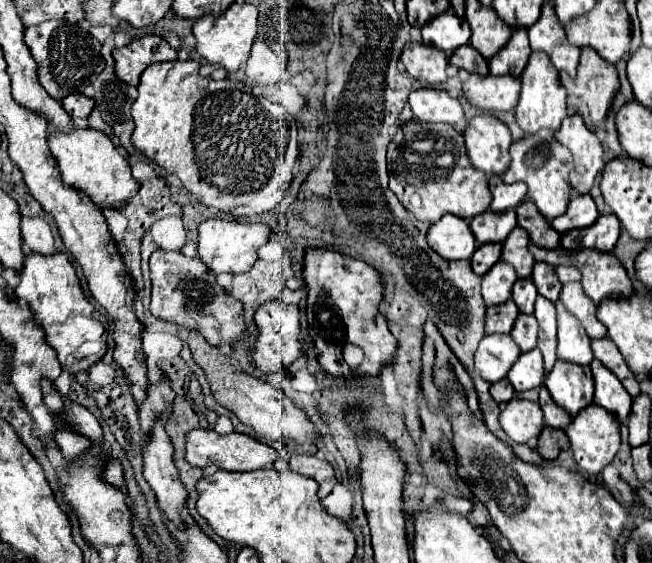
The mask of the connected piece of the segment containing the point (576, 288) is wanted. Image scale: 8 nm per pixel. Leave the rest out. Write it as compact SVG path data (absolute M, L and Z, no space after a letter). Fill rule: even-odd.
M565 283L561 289L561 303L565 309L579 319L583 329L591 339L603 339L605 337L605 327L599 323L595 317L595 305L593 301L583 293L581 283Z

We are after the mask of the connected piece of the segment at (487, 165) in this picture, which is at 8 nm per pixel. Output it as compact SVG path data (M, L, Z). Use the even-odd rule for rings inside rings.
M477 115L463 133L471 165L487 175L501 175L507 171L511 157L511 133L505 123L491 115Z

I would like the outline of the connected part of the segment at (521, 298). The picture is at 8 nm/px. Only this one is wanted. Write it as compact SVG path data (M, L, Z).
M517 279L517 283L513 285L513 299L515 299L515 305L519 307L521 313L531 315L535 299L537 299L537 289L535 289L533 281L531 279Z

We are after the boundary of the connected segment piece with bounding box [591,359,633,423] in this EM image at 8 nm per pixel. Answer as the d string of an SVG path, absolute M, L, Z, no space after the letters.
M597 359L591 361L591 371L595 379L595 399L593 403L607 409L609 413L615 415L619 423L623 423L631 411L633 399L625 391L625 387L619 383L619 379L605 369Z

